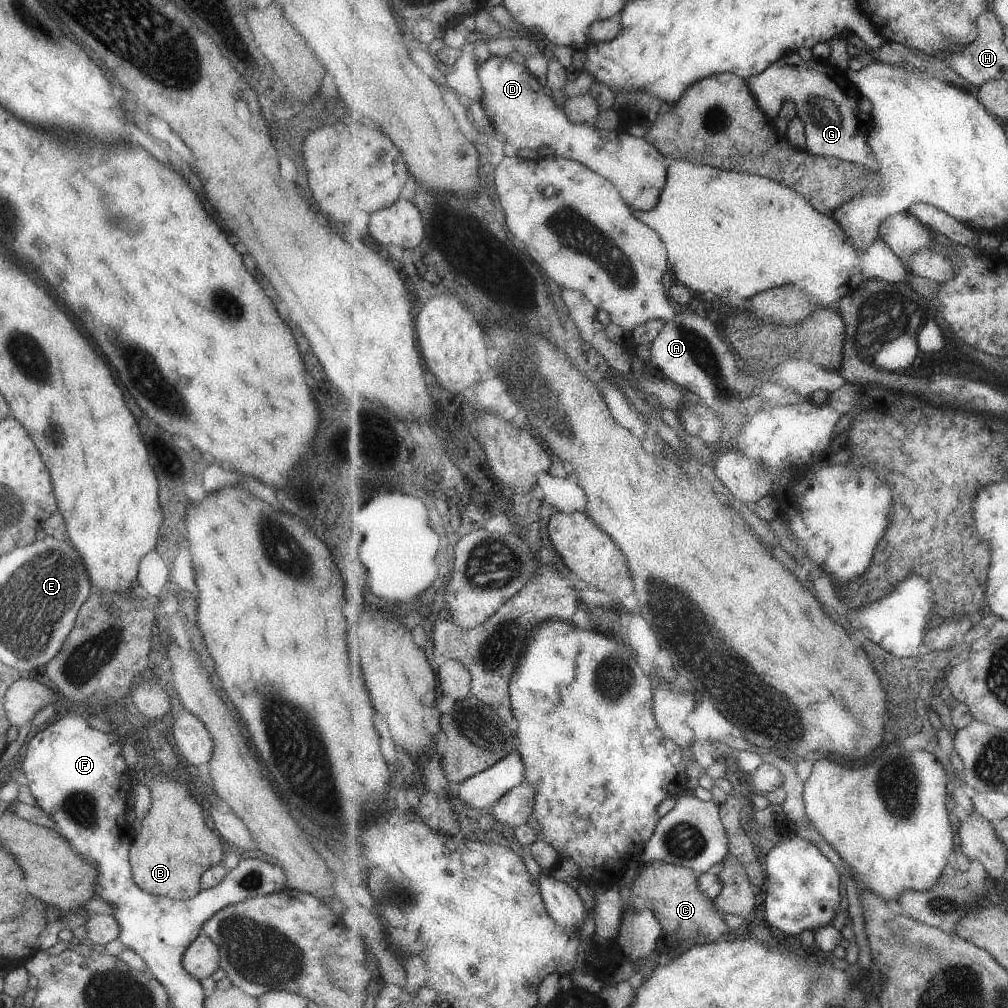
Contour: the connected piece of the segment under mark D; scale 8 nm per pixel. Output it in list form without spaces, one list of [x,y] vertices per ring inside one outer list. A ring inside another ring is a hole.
[[[492,56],[480,63],[477,75],[482,83],[482,107],[486,118],[504,135],[508,150],[530,148],[552,148],[554,155],[579,160],[601,176],[609,178],[627,200],[634,212],[653,210],[660,201],[661,194],[668,181],[671,161],[643,140],[640,133],[599,130],[592,122],[573,122],[567,118],[565,109],[561,110],[555,102],[551,88],[541,86],[541,82],[519,62],[513,62],[502,56]]]

